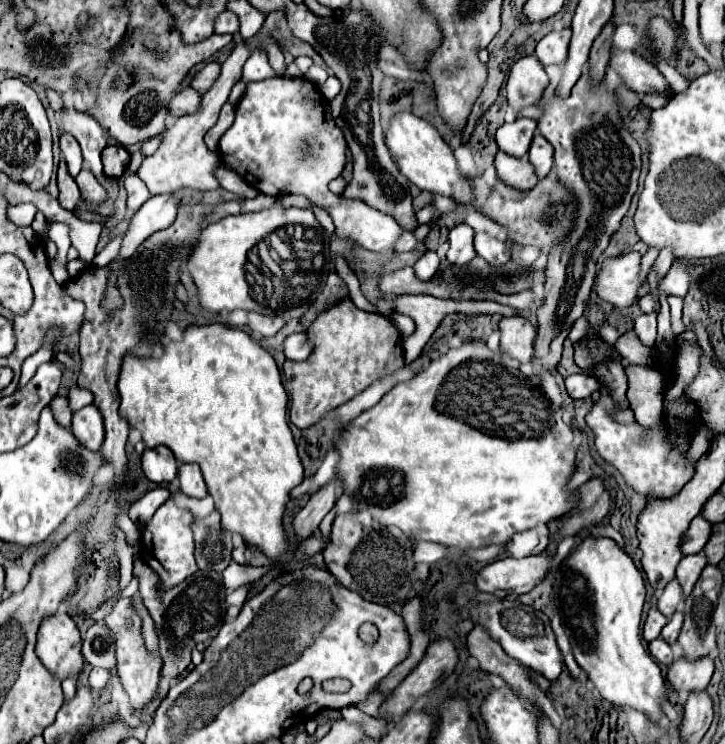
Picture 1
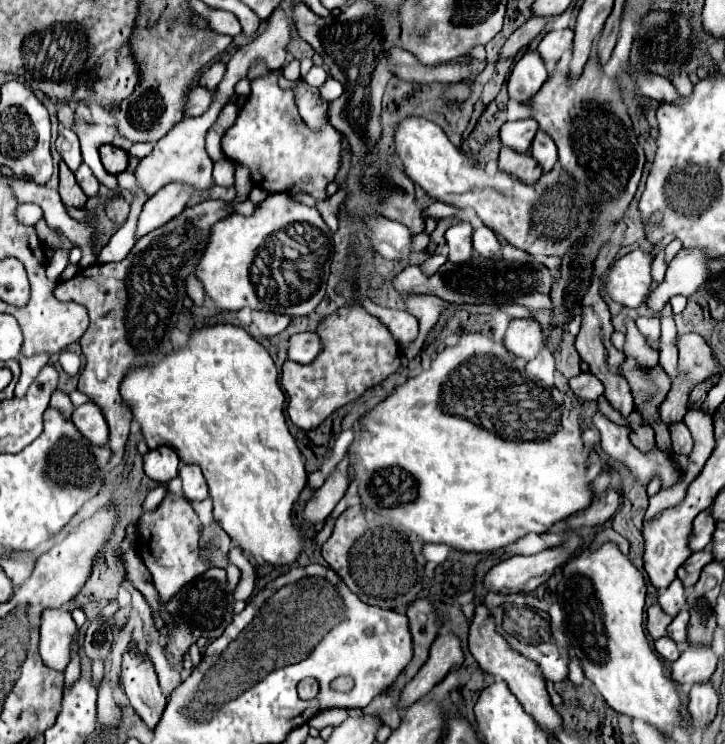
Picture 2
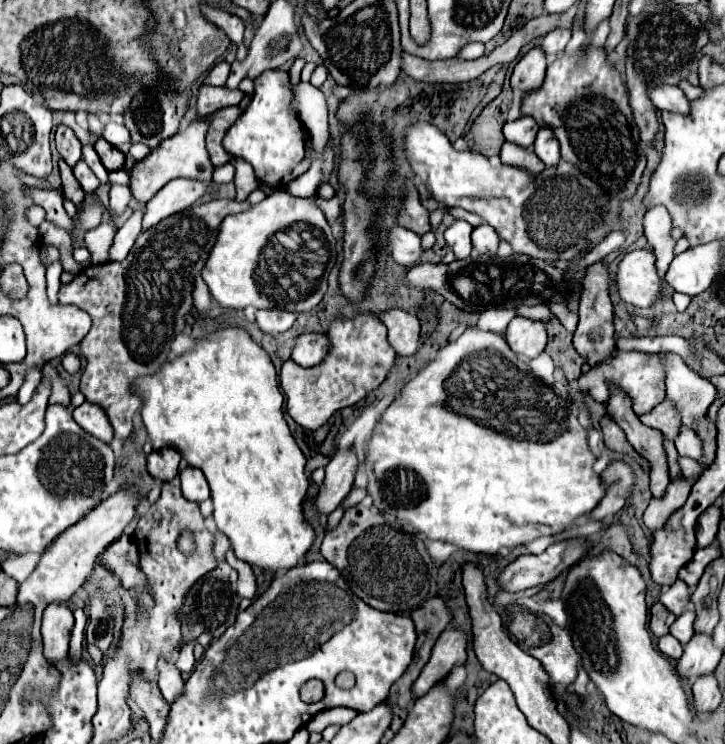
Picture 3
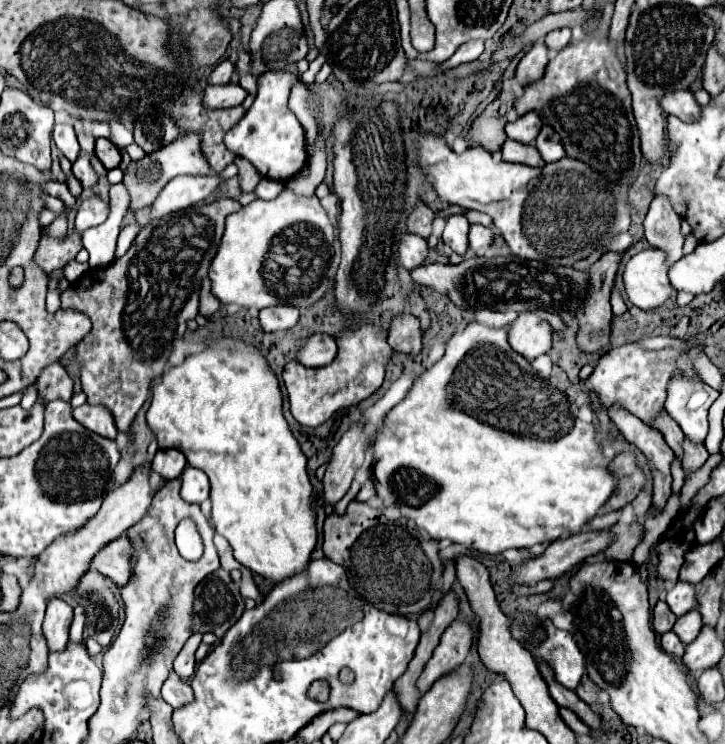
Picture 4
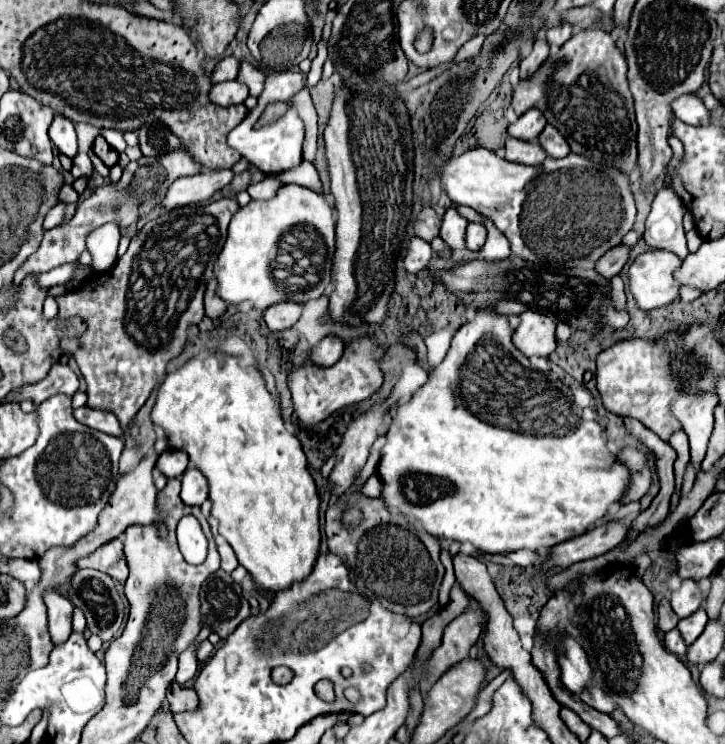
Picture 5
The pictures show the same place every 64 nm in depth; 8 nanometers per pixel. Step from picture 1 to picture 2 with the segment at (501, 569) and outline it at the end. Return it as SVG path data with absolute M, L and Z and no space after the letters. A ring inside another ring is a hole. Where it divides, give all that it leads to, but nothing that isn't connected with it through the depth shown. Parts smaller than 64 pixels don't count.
M560 546L548 548L532 556L512 556L496 566L492 566L482 584L490 592L514 594L514 592L532 592L544 584L552 572L564 564L572 552L564 552Z

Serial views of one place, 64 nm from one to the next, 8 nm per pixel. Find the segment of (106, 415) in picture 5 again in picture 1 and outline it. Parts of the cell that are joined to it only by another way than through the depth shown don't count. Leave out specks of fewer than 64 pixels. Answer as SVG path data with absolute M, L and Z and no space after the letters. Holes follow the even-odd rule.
M90 404L88 408L82 408L80 412L74 414L72 434L84 448L88 448L92 452L96 452L100 448L100 444L104 442L104 424L102 424L100 410L94 404Z

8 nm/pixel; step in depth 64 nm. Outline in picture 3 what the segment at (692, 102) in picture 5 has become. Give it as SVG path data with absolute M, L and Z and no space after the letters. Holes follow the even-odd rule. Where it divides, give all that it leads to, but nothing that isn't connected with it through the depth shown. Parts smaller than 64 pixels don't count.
M650 84L648 86L648 98L652 100L652 104L658 110L670 110L670 112L680 112L680 114L690 112L690 102L678 86Z

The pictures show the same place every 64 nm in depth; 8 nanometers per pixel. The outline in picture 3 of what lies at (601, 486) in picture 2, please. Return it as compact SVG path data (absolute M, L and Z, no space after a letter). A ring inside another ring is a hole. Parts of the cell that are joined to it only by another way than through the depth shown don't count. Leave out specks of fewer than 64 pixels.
M612 462L600 474L600 478L606 484L606 494L598 502L598 506L588 514L588 518L604 522L604 520L610 520L612 516L616 516L616 512L622 510L622 506L626 504L628 492L632 492L634 476L632 476L632 470L630 470L628 464Z

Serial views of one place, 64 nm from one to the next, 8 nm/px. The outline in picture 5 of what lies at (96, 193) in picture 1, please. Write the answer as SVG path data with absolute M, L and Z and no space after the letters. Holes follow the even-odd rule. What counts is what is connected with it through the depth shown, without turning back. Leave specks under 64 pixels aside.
M78 152L76 154L76 158L74 158L74 166L72 166L72 176L74 178L90 178L92 176L92 172L94 172L94 166L92 166L92 162L90 162L90 158L88 158L88 154L86 152Z

